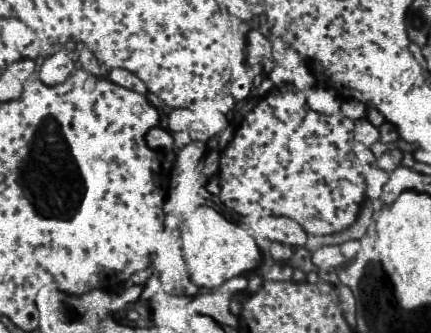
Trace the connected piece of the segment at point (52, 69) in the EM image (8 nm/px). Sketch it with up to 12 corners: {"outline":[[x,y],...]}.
{"outline":[[65,51],[43,61],[39,79],[43,85],[67,81],[75,71]]}

